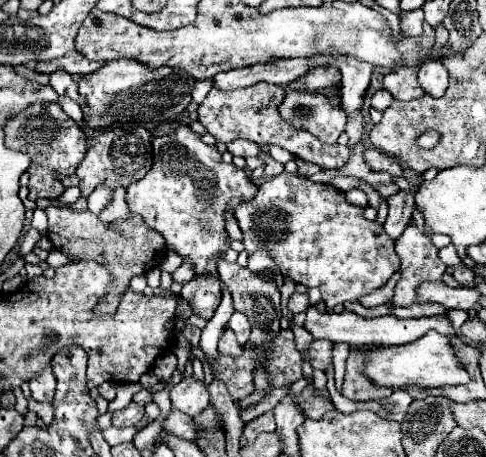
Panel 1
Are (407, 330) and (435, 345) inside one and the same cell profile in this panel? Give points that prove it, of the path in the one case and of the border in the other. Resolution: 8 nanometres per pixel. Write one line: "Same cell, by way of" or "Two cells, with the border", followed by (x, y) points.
Two cells, with the border (361, 349), (367, 347), (379, 349), (405, 345), (419, 339), (430, 331), (437, 331), (441, 336), (445, 337), (445, 340), (452, 344)

